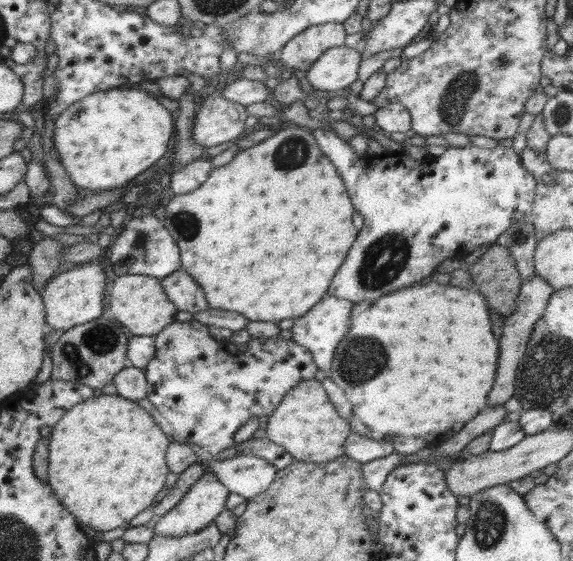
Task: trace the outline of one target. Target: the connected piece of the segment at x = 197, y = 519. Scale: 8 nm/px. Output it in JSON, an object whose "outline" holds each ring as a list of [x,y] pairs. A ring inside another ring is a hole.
{"outline":[[[207,470],[199,479],[190,487],[188,493],[180,500],[170,512],[161,515],[153,533],[156,535],[180,537],[188,533],[194,533],[215,521],[215,518],[226,509],[226,502],[231,493],[224,483],[218,479],[218,475]]]}

